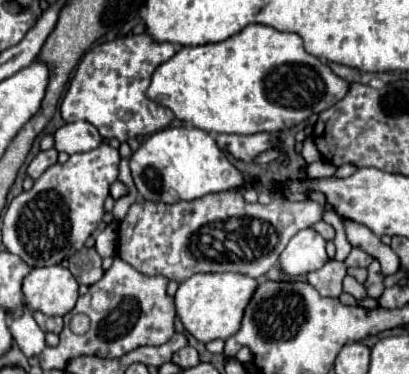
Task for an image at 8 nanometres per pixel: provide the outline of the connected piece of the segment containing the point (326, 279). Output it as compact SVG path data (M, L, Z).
M353 248L349 258L345 262L337 262L337 260L331 260L327 262L321 270L315 270L307 276L307 282L321 294L321 296L327 296L327 298L339 298L339 294L343 292L341 288L341 282L347 274L347 268L349 266L361 266L361 250L359 248Z

